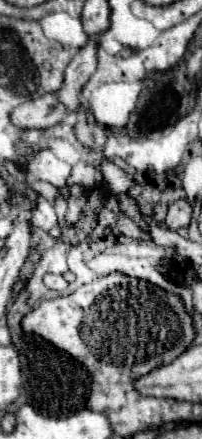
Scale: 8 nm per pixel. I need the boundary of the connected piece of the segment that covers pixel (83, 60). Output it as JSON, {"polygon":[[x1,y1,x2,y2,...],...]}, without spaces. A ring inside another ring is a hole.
{"polygon":[[93,35,89,37,89,45,85,49,79,49,73,61,65,69,65,81,63,87,59,89,59,99,65,103,67,111,75,111,79,105,79,93,83,85,89,81,89,77,95,73,97,67,97,47,99,47,99,37]]}

